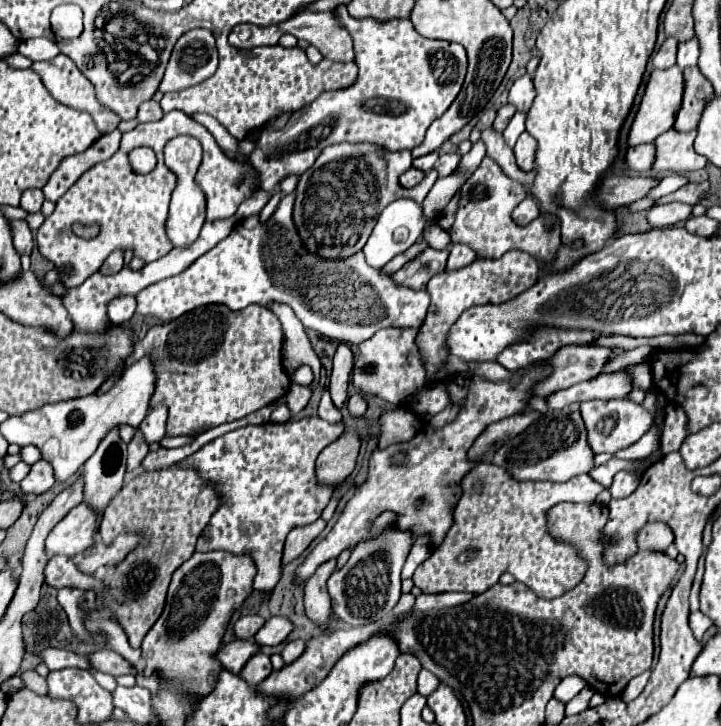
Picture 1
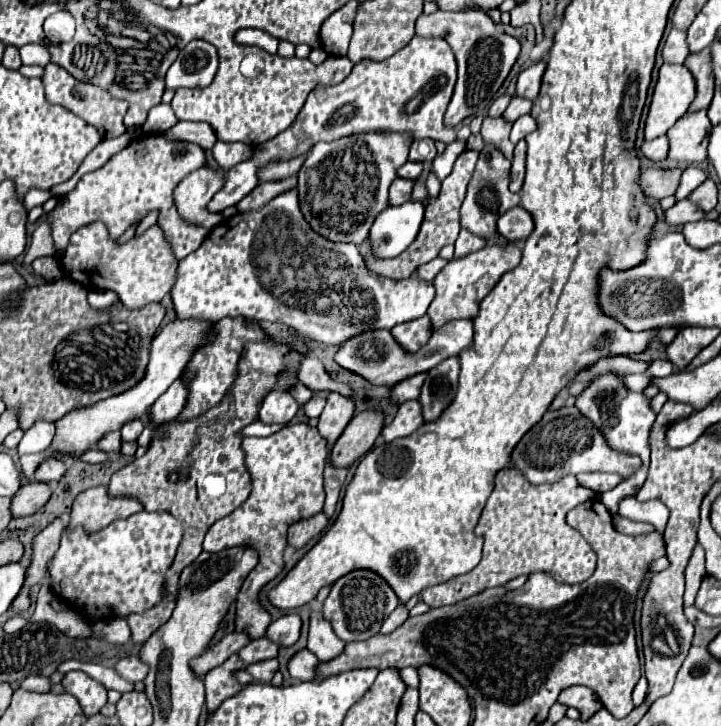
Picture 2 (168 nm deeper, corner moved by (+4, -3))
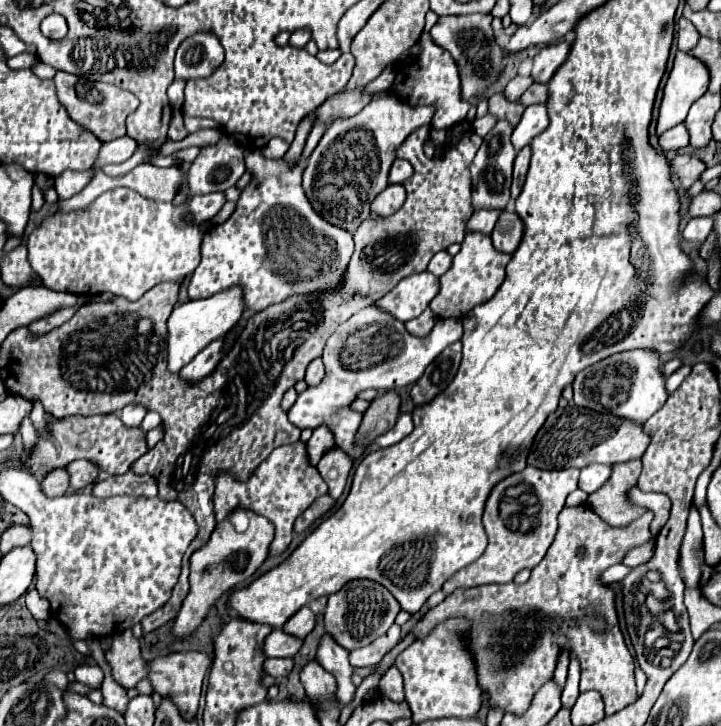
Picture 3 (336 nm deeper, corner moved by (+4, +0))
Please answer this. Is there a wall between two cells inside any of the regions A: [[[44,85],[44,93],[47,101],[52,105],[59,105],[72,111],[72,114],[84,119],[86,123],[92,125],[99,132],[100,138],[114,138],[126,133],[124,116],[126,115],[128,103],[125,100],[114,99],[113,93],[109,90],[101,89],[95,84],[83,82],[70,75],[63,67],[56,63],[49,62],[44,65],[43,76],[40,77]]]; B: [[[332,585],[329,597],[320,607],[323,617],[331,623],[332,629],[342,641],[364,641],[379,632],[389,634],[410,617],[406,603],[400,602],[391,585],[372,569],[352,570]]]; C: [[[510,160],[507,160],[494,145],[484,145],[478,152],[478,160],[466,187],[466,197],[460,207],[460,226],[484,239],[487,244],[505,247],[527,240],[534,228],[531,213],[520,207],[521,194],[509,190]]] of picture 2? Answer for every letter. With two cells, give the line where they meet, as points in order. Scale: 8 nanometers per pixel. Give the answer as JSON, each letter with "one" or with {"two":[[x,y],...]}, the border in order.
{"A":"one","B":{"two":[[399,601],[384,619],[380,631]]},"C":{"two":[[519,207],[509,208],[496,221],[496,229],[510,243]]}}

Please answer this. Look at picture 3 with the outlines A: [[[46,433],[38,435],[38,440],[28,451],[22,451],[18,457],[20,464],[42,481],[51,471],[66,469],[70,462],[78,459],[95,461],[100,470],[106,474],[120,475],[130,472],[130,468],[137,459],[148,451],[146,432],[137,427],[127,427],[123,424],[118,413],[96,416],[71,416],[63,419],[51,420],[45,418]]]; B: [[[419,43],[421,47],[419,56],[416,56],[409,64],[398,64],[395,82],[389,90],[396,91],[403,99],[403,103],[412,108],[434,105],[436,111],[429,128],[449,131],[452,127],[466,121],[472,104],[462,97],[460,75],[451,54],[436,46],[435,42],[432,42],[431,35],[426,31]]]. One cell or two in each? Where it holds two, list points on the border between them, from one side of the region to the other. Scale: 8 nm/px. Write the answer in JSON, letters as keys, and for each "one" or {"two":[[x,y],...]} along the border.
{"A":"one","B":"one"}

